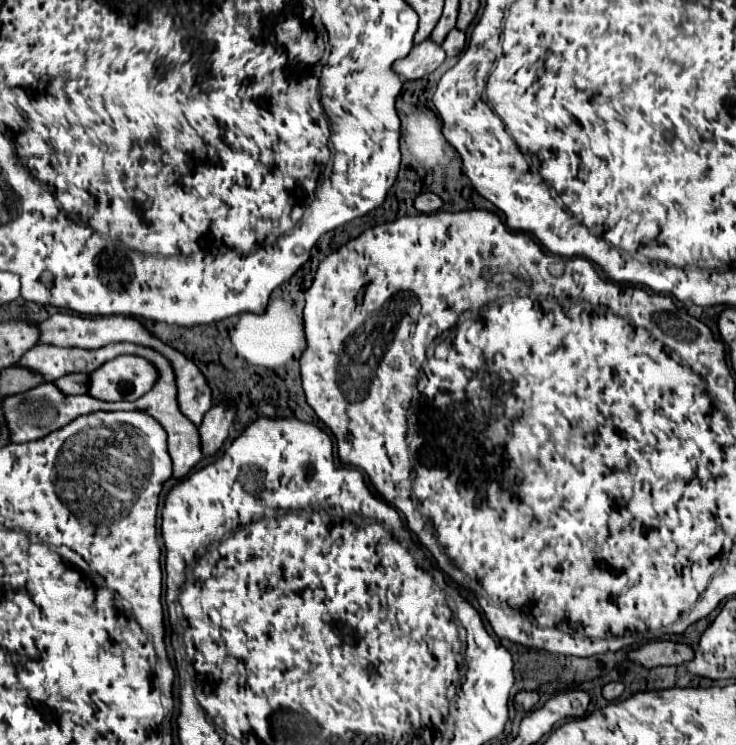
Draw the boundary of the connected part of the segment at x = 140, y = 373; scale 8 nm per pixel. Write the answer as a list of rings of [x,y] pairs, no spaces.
[[[117,356],[89,374],[87,394],[97,400],[137,400],[153,388],[157,370],[139,356]]]

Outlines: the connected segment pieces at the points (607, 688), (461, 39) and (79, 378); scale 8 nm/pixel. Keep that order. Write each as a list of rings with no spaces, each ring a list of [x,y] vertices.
[[[609,682],[609,684],[603,686],[603,698],[609,700],[609,702],[619,698],[621,694],[623,694],[623,684],[621,682]]]
[[[453,28],[453,30],[447,34],[447,38],[445,38],[445,42],[441,44],[441,48],[445,50],[447,58],[453,58],[453,56],[461,54],[463,48],[465,48],[465,34],[463,34],[461,30]]]
[[[69,374],[63,376],[59,380],[55,380],[55,384],[61,388],[61,392],[65,394],[85,394],[87,390],[87,374]]]

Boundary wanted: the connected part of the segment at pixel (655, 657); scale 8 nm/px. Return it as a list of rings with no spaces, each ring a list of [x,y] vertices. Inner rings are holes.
[[[659,640],[659,642],[649,642],[641,648],[635,648],[627,654],[631,662],[637,662],[645,668],[655,668],[655,666],[677,666],[685,664],[693,658],[693,650],[687,644],[671,642],[671,640]]]

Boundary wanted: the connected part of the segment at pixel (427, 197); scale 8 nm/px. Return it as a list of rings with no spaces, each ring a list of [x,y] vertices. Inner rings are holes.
[[[423,192],[423,194],[419,194],[419,196],[415,198],[415,202],[413,202],[413,206],[415,206],[419,212],[423,212],[423,214],[431,214],[431,212],[439,210],[441,204],[443,204],[441,198],[435,196],[433,192]]]

